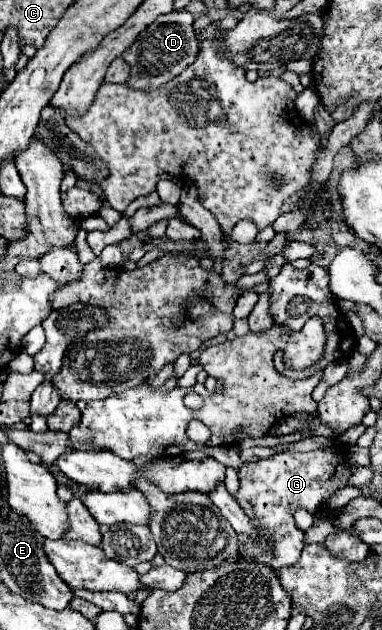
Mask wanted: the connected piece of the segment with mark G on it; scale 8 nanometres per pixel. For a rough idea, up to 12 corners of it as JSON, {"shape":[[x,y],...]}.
{"shape":[[347,450],[281,452],[239,470],[237,502],[273,570],[305,542],[293,512],[325,512],[357,468]]}

